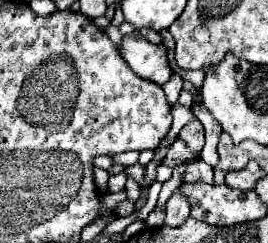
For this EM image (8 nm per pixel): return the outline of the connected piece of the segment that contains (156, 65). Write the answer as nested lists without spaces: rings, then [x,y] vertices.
[[[139,32],[123,38],[121,56],[137,76],[155,84],[165,84],[173,74],[165,44],[151,44]]]

